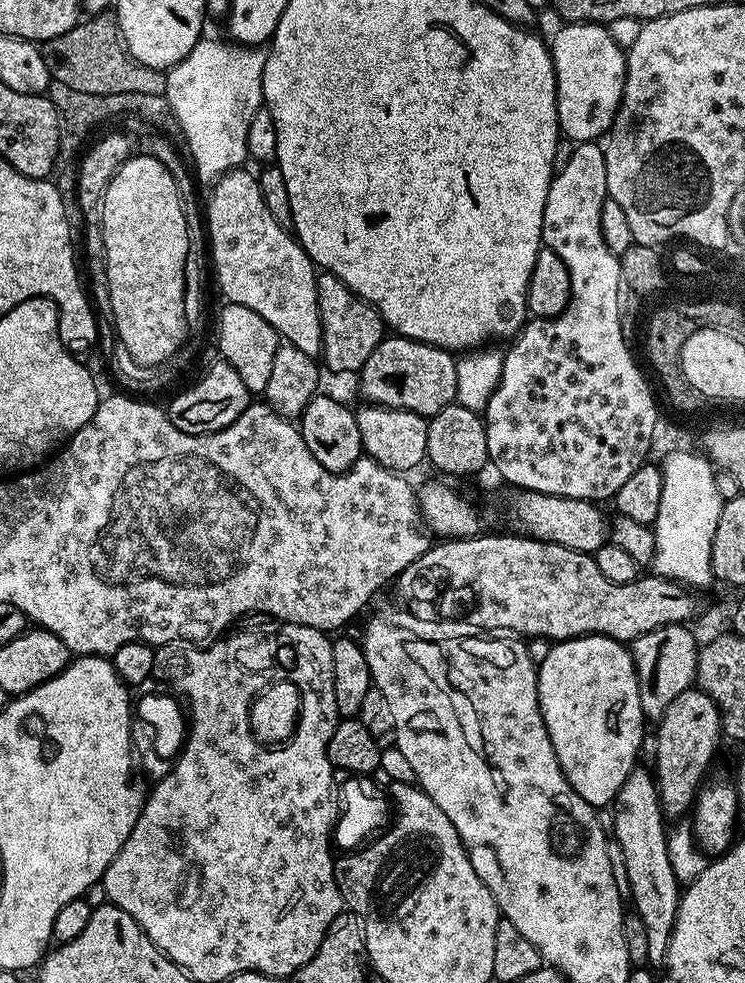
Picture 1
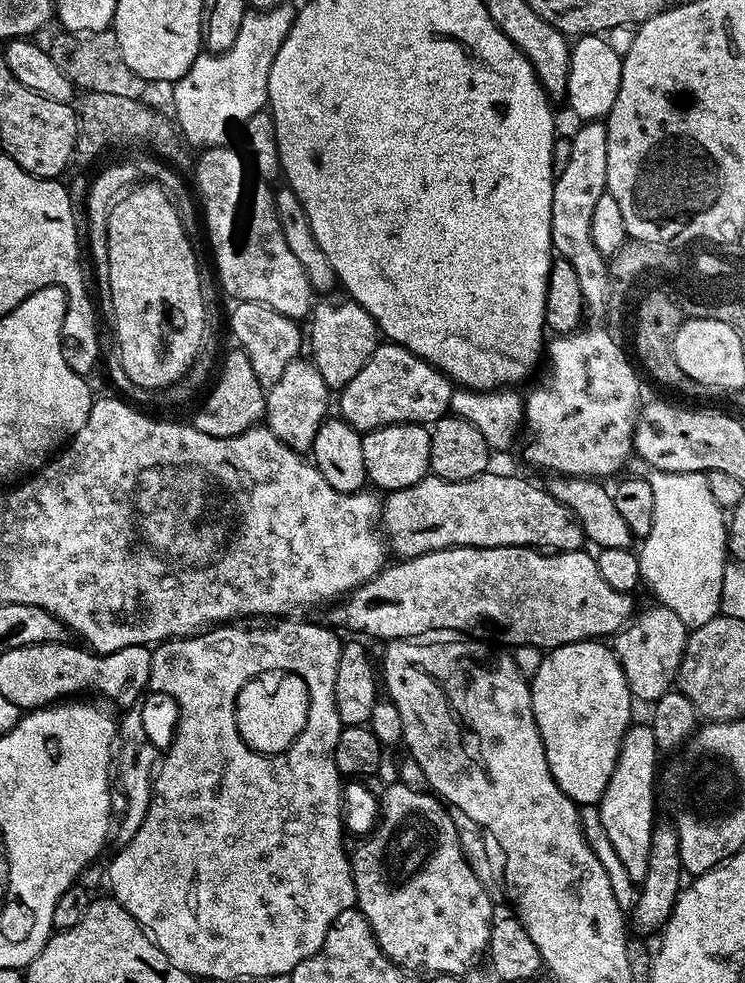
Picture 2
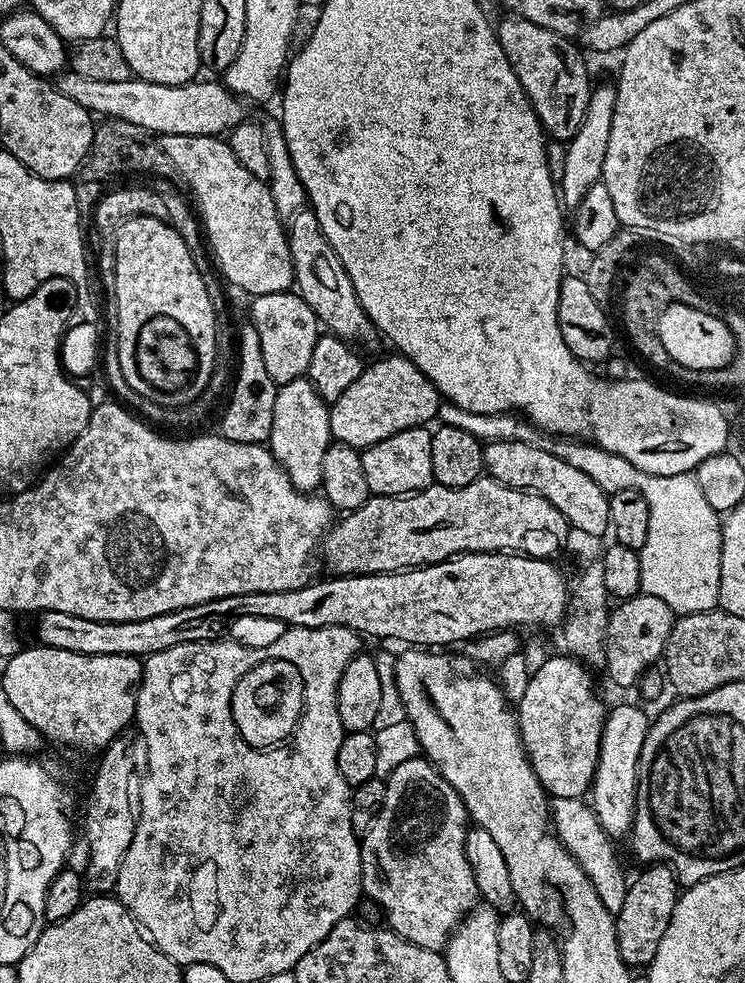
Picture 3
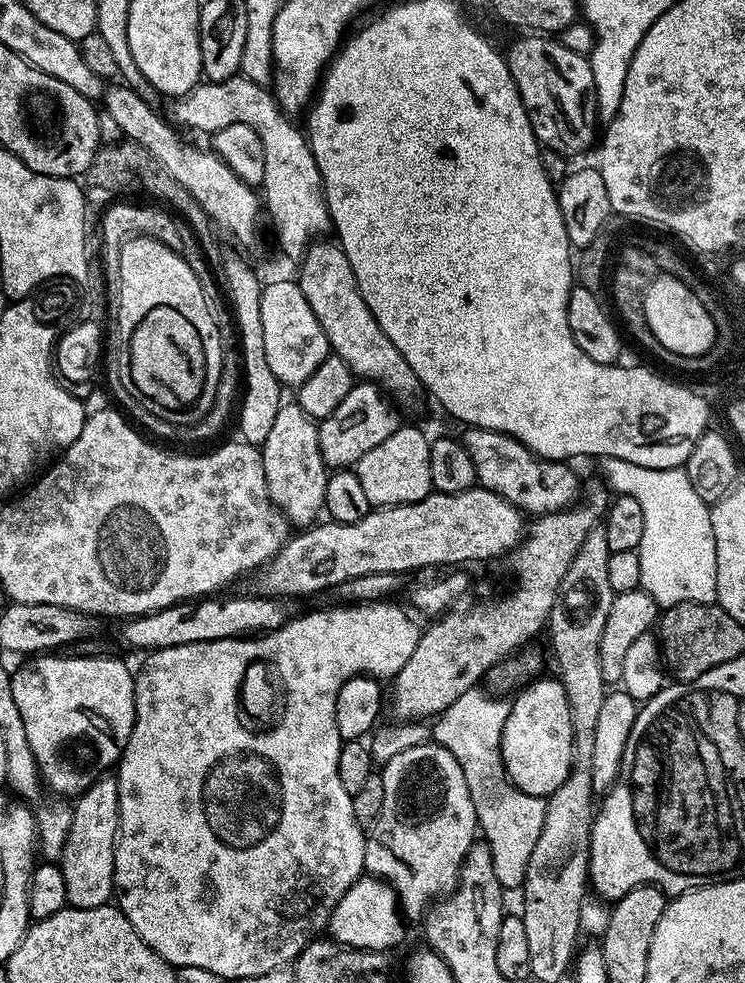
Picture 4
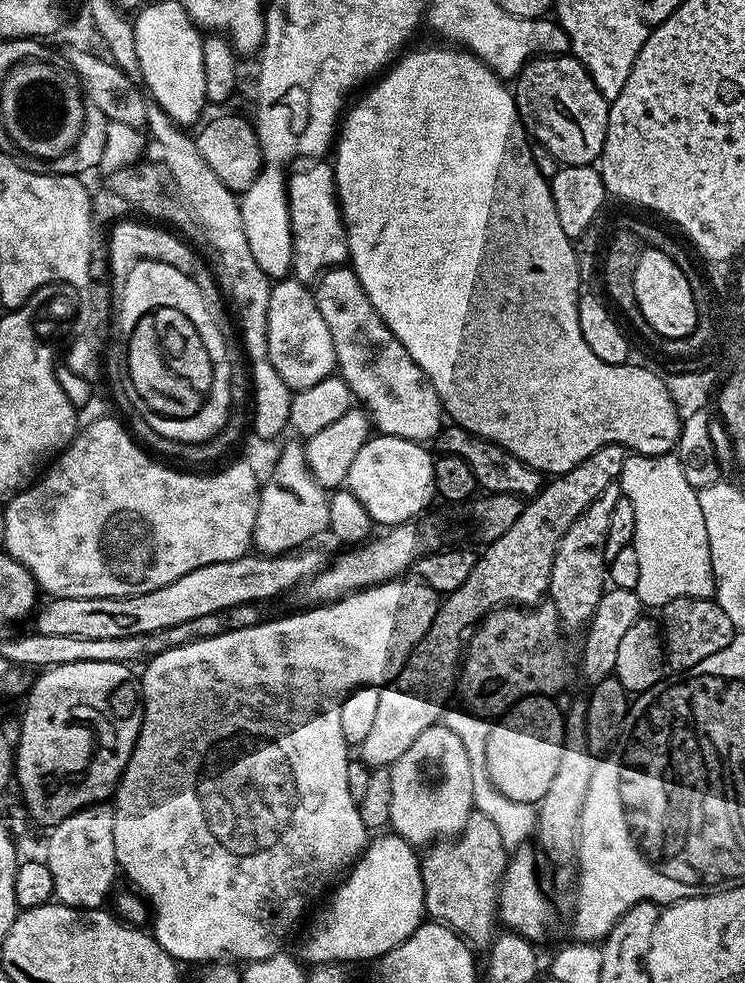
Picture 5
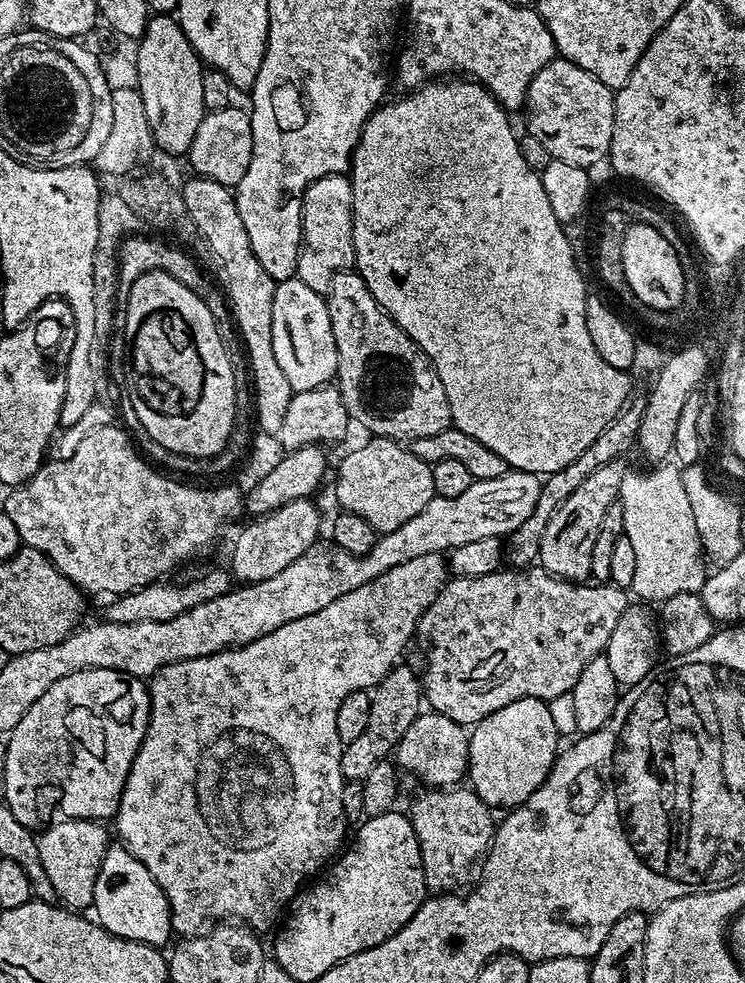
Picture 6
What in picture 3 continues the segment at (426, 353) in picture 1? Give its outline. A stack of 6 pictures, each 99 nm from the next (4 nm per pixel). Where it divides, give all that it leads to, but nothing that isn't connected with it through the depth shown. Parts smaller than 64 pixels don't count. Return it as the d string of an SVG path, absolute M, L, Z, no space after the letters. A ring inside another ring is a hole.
M391 355L384 356L381 360L374 361L373 364L371 361L365 367L364 372L358 374L358 379L344 391L342 398L338 398L329 407L330 430L335 443L345 444L348 448L363 450L382 442L382 438L402 434L402 430L423 428L431 425L431 420L437 419L442 397L439 390L434 386L434 382L430 382L430 378L426 378L426 374L422 374L422 370L418 370L418 366L414 366L414 362L410 362L405 356Z

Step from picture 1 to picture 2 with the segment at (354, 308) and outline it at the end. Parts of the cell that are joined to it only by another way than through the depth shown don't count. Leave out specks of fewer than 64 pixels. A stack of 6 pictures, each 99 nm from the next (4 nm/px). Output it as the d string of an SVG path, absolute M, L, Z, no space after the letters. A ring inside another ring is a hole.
M332 298L317 299L312 305L312 325L306 328L306 344L309 349L312 347L310 359L314 366L318 366L322 382L326 382L330 390L339 390L348 385L350 378L354 378L354 374L358 374L358 370L362 370L366 362L370 362L374 350L381 343L382 333L374 318L370 318L370 314L366 314L366 310L358 306L358 302L350 298L328 299Z

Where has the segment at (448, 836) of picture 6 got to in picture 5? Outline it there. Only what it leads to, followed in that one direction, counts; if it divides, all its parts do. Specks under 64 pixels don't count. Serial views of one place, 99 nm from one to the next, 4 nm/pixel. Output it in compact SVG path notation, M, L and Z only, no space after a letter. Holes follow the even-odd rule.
M473 811L457 836L437 842L425 852L420 860L425 913L459 932L469 945L487 945L494 936L492 927L498 924L500 878L510 859L497 827L484 814Z

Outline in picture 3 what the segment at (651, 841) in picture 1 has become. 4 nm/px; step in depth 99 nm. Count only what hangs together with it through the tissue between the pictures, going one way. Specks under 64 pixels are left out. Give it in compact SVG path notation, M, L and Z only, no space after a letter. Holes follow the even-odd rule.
M636 704L609 707L604 717L604 729L600 739L600 761L596 763L596 773L592 779L590 805L596 812L603 830L613 838L627 837L632 831L642 742L646 742L649 723L650 716Z

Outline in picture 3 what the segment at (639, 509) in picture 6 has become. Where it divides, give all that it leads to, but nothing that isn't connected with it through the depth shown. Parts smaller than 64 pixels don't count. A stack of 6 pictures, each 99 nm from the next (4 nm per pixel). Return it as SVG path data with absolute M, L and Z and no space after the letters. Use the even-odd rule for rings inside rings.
M444 402L440 406L438 420L440 424L458 426L458 430L466 430L466 434L474 434L474 438L478 438L481 442L517 440L526 442L526 446L538 446L538 450L550 450L550 454L554 454L554 458L562 458L562 462L567 462L569 466L574 466L577 470L583 470L592 481L598 482L598 486L603 492L611 494L623 488L638 490L646 498L646 502L650 502L650 534L646 534L646 542L638 549L642 566L641 593L654 598L662 598L662 602L666 602L666 606L670 606L673 613L681 616L710 611L719 605L720 526L722 520L711 508L710 503L706 502L706 497L700 491L695 475L655 476L646 474L642 470L638 470L638 466L634 466L634 462L626 462L626 458L602 450L597 444L581 442L576 438L557 438L516 414L490 414L489 416L474 414L474 410L462 410L462 406Z

